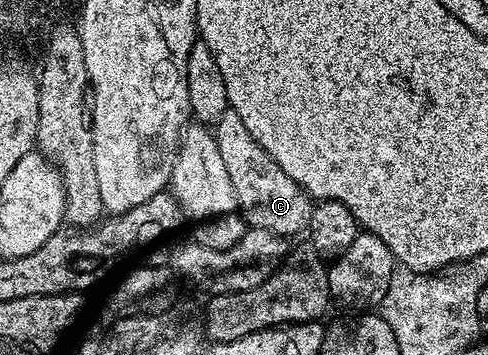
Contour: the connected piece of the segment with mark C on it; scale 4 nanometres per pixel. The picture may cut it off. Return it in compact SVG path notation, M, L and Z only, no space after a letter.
M228 110L220 117L219 122L214 124L215 140L217 141L217 149L221 149L221 161L225 161L225 169L229 173L229 181L233 181L233 189L237 193L241 207L241 214L252 228L260 231L271 231L275 235L284 237L292 237L298 231L306 232L311 226L311 209L313 200L303 187L289 177L289 173L285 173L277 166L269 157L269 153L265 153L265 149L261 149L261 145L257 143L249 133L249 129L245 127L245 121L237 115L233 110Z

